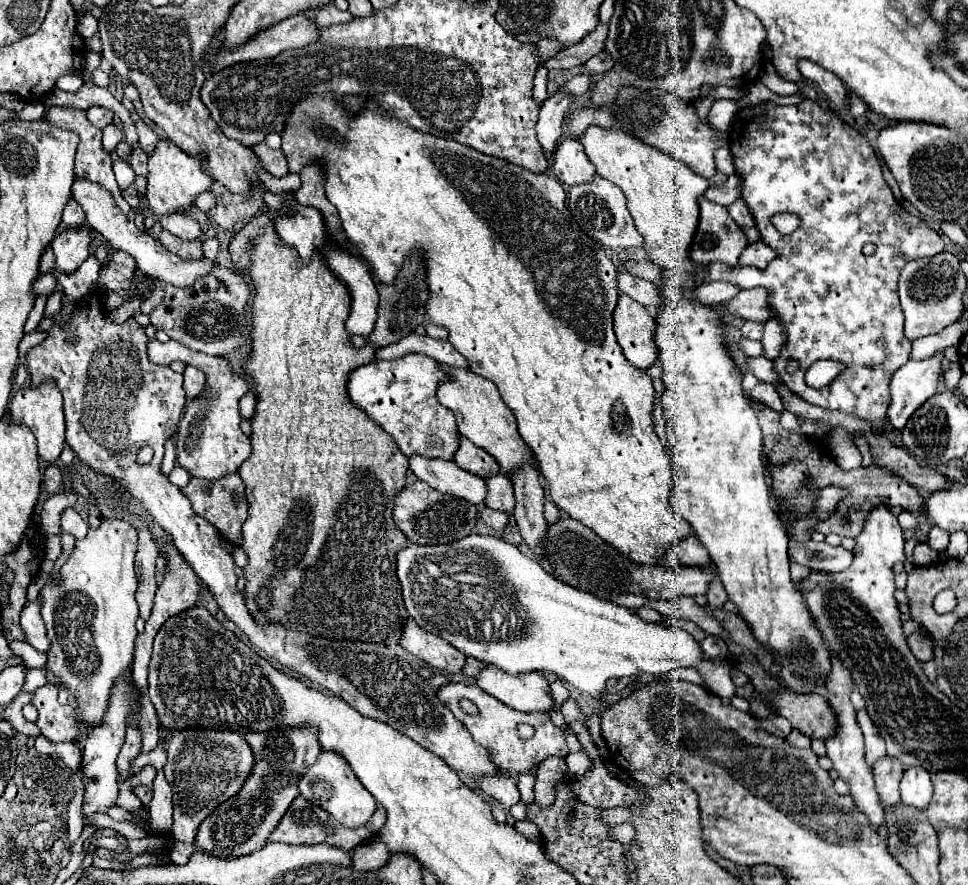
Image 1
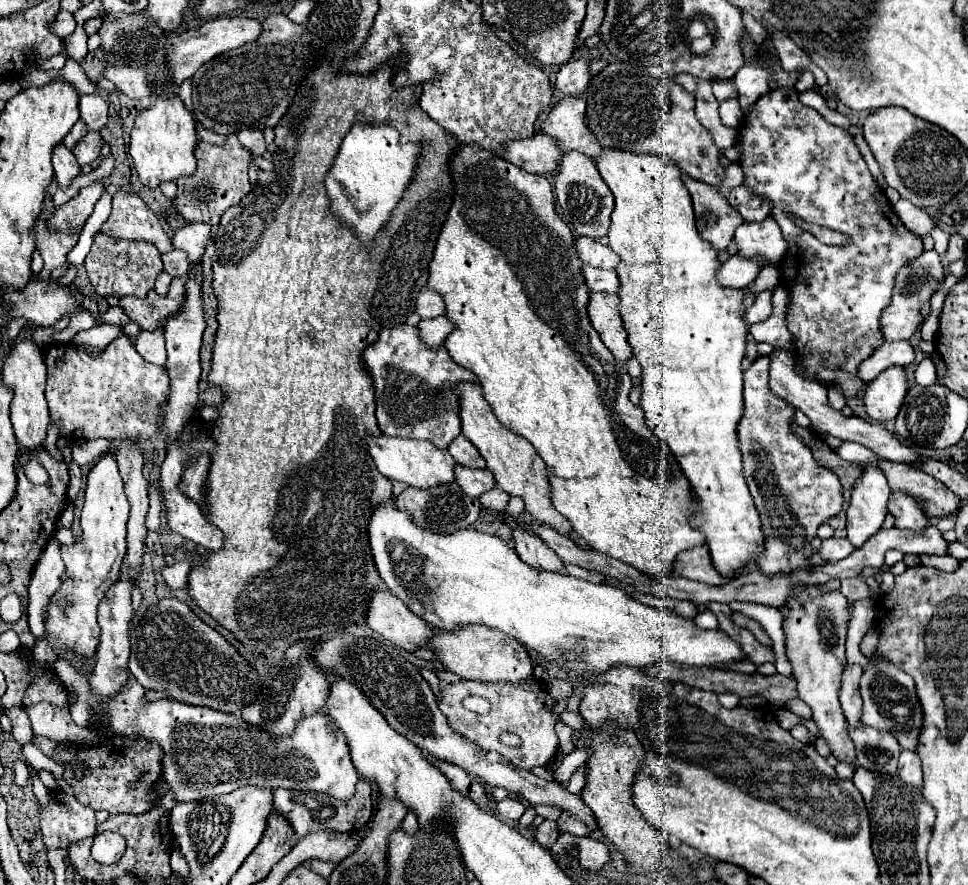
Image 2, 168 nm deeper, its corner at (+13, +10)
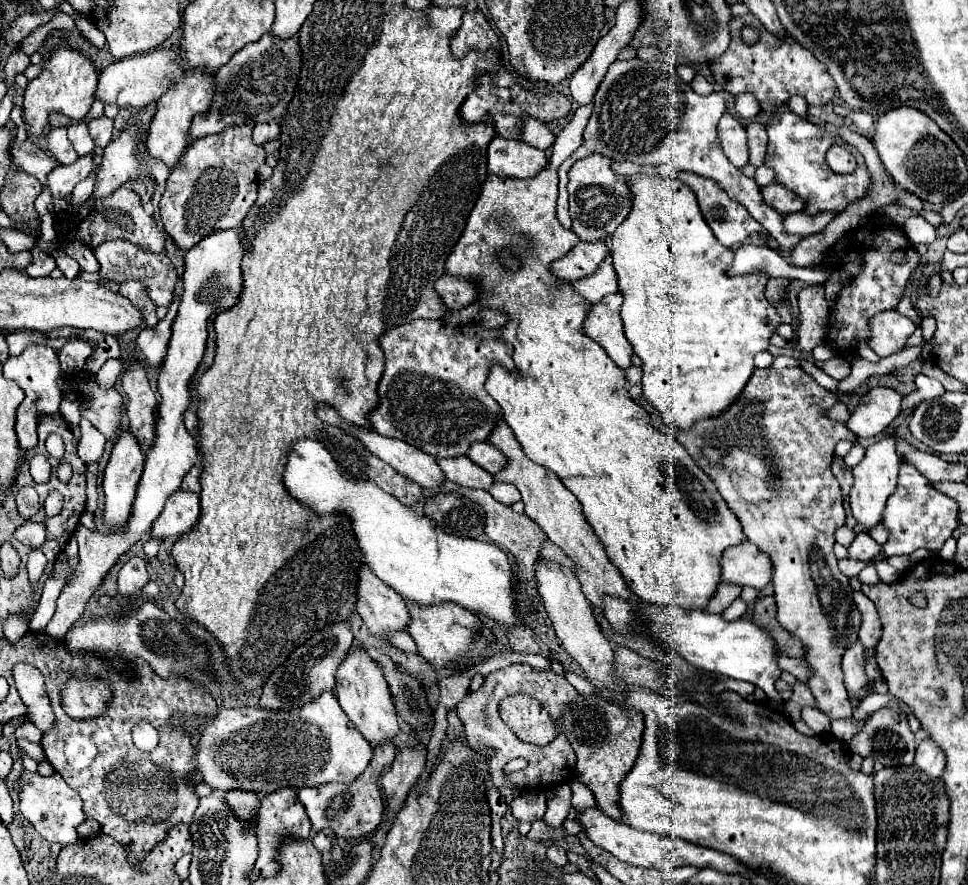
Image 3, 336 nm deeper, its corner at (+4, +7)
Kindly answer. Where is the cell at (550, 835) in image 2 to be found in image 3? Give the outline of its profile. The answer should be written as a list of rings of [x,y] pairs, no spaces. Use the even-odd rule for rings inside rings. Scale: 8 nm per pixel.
[[[549,843],[549,847],[547,847],[547,857],[549,857],[551,861],[555,861],[557,865],[565,865],[565,863],[567,863],[565,849],[563,849],[561,845],[557,845],[557,843]]]

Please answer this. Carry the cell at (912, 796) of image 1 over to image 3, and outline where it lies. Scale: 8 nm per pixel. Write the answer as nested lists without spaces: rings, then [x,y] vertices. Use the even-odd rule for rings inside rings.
[[[929,739],[921,741],[917,745],[915,751],[915,765],[929,777],[937,779],[943,771],[943,751],[939,751],[939,747],[935,747],[935,743],[931,743]]]

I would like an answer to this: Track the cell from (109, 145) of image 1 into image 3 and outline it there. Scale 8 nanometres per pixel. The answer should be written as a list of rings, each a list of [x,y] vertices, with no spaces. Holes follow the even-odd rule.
[[[83,155],[79,157],[73,165],[59,165],[49,173],[49,189],[53,193],[53,205],[55,213],[65,213],[69,209],[69,201],[65,201],[67,195],[75,189],[75,185],[83,179],[89,177],[93,171],[93,155]]]

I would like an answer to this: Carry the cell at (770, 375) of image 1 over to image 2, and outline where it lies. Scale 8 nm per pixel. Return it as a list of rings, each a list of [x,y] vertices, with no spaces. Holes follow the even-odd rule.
[[[776,350],[770,356],[770,390],[784,398],[786,402],[790,402],[792,406],[796,406],[798,410],[802,410],[810,420],[812,420],[812,428],[818,430],[820,434],[832,434],[836,438],[848,440],[848,442],[858,442],[864,444],[866,448],[870,448],[872,452],[876,452],[882,460],[890,460],[890,462],[898,462],[898,464],[918,464],[922,460],[922,456],[918,452],[914,452],[912,448],[904,446],[892,432],[888,432],[886,428],[878,426],[878,424],[868,424],[866,420],[858,418],[858,416],[844,416],[840,410],[834,410],[828,402],[826,396],[826,386],[820,380],[814,380],[810,376],[802,376],[796,368],[794,368],[794,350]]]

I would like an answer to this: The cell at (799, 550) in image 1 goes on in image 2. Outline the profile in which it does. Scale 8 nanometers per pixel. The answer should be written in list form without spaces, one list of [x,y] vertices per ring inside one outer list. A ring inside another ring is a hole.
[[[832,536],[822,542],[822,548],[818,550],[818,554],[822,554],[830,562],[836,562],[836,560],[846,558],[852,550],[854,550],[854,546],[850,546],[848,538],[834,538]]]

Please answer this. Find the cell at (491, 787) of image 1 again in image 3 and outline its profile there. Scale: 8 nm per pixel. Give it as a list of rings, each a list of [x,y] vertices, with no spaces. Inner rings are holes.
[[[533,791],[533,793],[517,795],[511,801],[511,811],[513,811],[515,819],[519,819],[519,821],[533,823],[537,819],[543,819],[543,815],[545,815],[545,793]]]

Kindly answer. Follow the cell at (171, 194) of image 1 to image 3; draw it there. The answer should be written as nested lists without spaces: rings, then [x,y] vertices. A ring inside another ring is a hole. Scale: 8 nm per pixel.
[[[189,71],[179,83],[175,83],[159,101],[157,101],[157,113],[151,119],[149,131],[147,131],[147,153],[153,159],[163,161],[169,169],[175,169],[181,163],[181,157],[185,155],[189,143],[189,127],[195,115],[207,113],[209,103],[211,103],[211,83],[213,77],[203,77],[201,71]]]

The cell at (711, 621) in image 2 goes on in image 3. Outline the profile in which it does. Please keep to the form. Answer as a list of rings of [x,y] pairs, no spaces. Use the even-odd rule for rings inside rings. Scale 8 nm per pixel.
[[[735,599],[735,601],[721,613],[721,617],[723,617],[725,621],[735,621],[735,619],[739,619],[745,611],[747,611],[747,603],[741,601],[741,599]]]

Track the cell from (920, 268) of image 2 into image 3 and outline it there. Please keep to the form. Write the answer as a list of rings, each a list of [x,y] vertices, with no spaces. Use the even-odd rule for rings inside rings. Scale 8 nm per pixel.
[[[895,309],[883,311],[871,319],[871,341],[869,347],[879,355],[887,357],[901,351],[909,339],[909,335],[917,329],[917,325],[901,315]]]

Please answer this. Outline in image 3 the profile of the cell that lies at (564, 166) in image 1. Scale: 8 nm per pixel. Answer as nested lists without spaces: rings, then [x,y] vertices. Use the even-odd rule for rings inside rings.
[[[495,135],[489,143],[487,167],[499,177],[535,177],[549,165],[545,151]]]

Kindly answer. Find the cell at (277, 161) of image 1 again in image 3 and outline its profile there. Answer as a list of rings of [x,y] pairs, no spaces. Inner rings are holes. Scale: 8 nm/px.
[[[257,123],[253,129],[253,141],[257,145],[265,145],[279,137],[279,125],[277,123]]]

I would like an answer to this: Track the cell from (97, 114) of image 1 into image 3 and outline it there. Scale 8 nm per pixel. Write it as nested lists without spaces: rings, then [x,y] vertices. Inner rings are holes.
[[[101,115],[101,117],[95,117],[87,123],[89,127],[89,133],[95,141],[97,147],[107,147],[111,143],[111,135],[113,135],[113,119]]]

